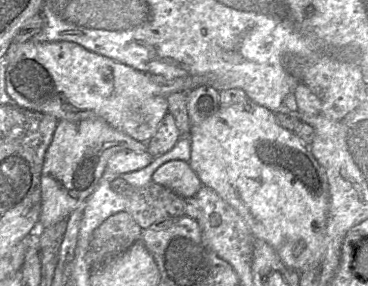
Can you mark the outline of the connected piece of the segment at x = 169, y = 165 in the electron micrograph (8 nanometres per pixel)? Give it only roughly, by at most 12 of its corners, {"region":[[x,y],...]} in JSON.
{"region":[[171,160],[152,180],[182,198],[202,187],[188,162]]}

